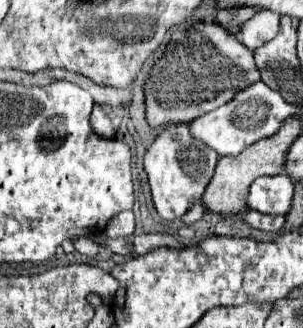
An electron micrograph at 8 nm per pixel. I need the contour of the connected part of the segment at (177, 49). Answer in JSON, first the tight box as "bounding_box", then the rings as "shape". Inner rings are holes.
{"bounding_box":[145,21,259,129],"shape":[[[197,21],[187,29],[179,29],[169,39],[163,55],[151,67],[149,79],[145,81],[145,117],[151,129],[167,127],[167,123],[189,123],[199,115],[205,115],[223,103],[231,101],[241,89],[257,83],[259,71],[255,69],[253,51],[243,49],[239,41],[219,23],[213,21]]]}

